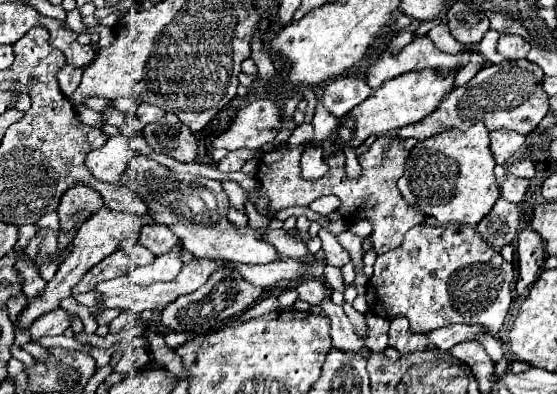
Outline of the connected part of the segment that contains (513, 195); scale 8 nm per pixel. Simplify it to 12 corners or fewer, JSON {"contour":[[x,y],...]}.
{"contour":[[505,176],[499,182],[501,196],[521,202],[529,180]]}

